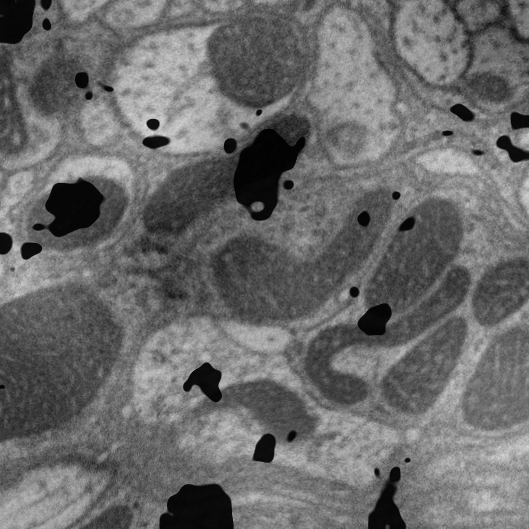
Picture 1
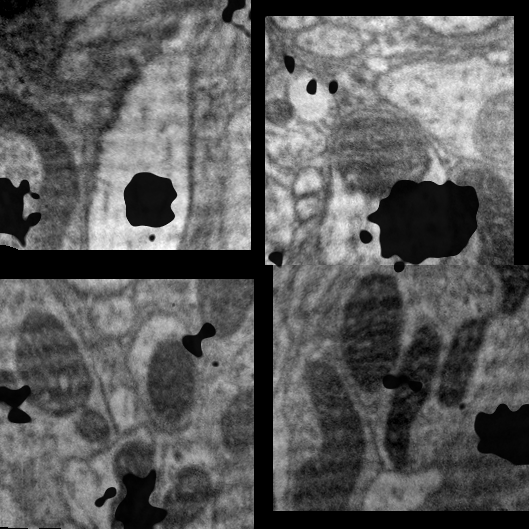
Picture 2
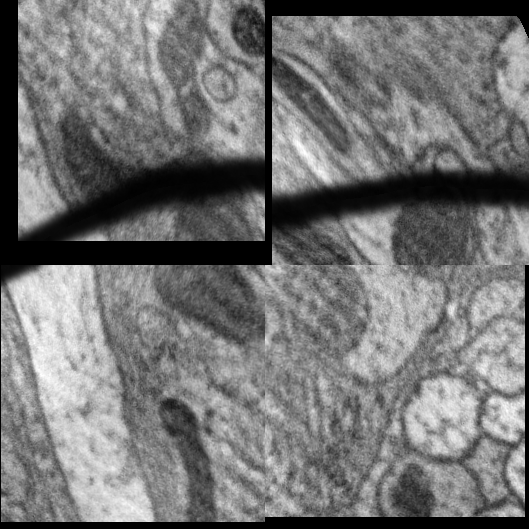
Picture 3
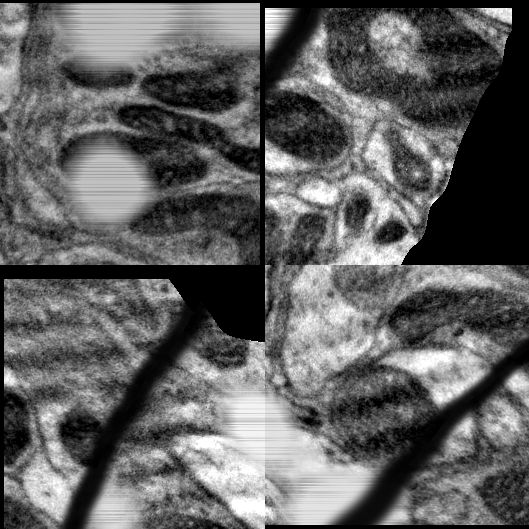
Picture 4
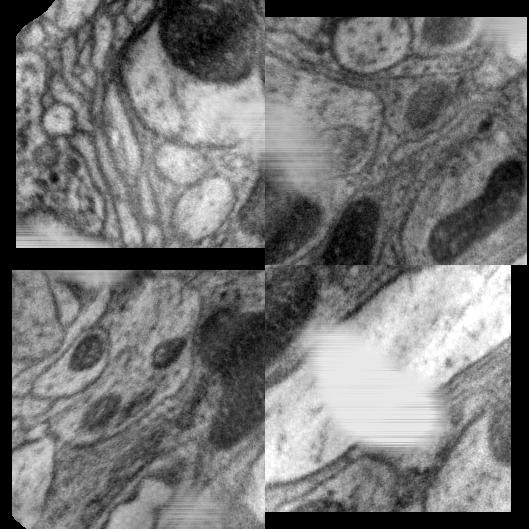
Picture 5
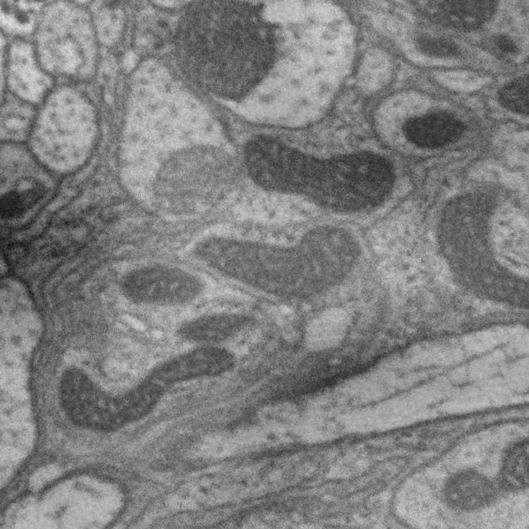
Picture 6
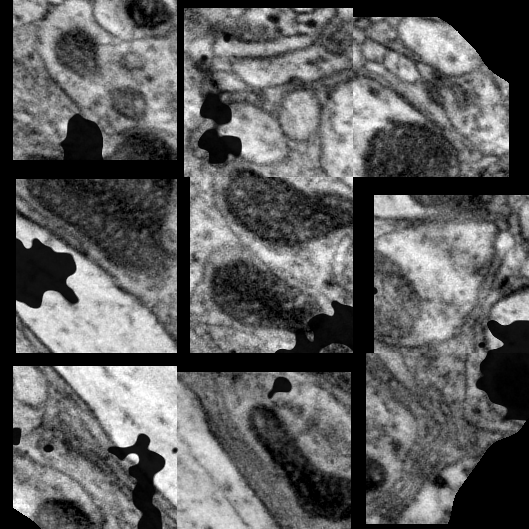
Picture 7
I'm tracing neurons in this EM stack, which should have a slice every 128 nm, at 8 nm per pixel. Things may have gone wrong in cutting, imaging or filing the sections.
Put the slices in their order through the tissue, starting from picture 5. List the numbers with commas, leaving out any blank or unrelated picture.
5, 7, 3, 6, 2, 4, 1

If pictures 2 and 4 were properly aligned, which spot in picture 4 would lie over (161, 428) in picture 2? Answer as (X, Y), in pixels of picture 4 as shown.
(332, 147)

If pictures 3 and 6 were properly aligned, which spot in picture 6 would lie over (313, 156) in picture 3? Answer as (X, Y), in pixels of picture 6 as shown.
(428, 79)

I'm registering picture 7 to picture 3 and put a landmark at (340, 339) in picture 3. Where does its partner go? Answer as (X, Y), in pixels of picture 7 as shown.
(401, 317)

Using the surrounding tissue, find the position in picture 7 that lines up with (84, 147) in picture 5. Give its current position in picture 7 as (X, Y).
(318, 35)

